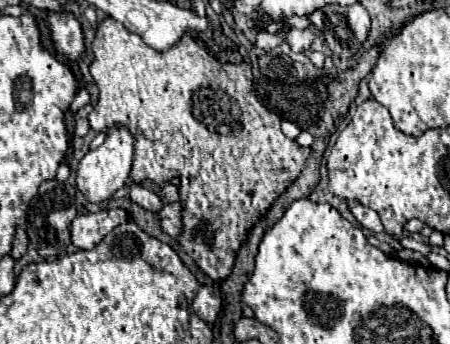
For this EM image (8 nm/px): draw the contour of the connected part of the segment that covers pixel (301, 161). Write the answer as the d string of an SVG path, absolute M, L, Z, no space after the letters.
M114 18L98 24L92 40L94 60L90 74L100 90L98 104L90 112L90 128L102 132L114 122L128 126L136 138L136 156L130 178L136 182L152 180L164 186L172 176L180 178L180 204L184 232L178 238L180 246L196 260L196 264L212 280L224 280L234 266L236 252L246 238L246 232L260 220L270 204L292 184L306 166L310 148L290 140L280 130L280 116L270 112L254 96L254 80L250 64L224 64L208 54L204 44L192 36L182 36L172 48L156 52L138 34L126 32Z

